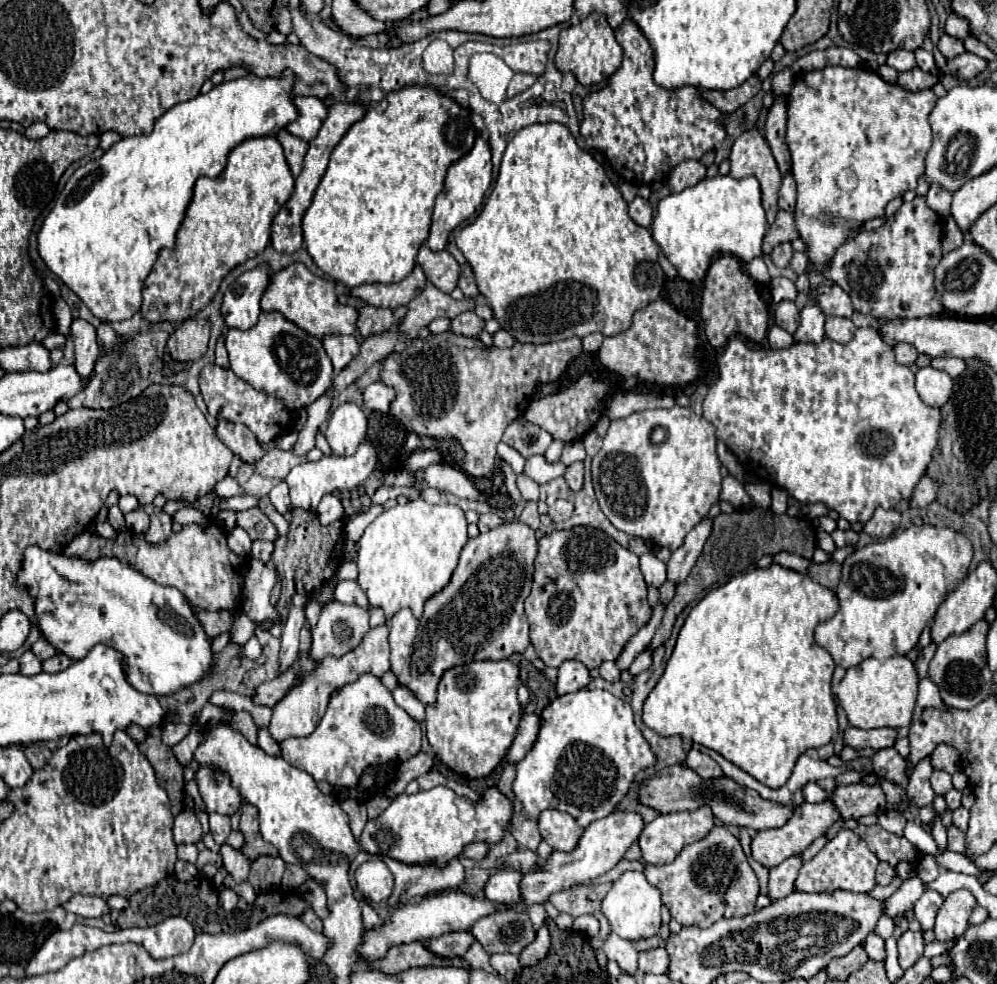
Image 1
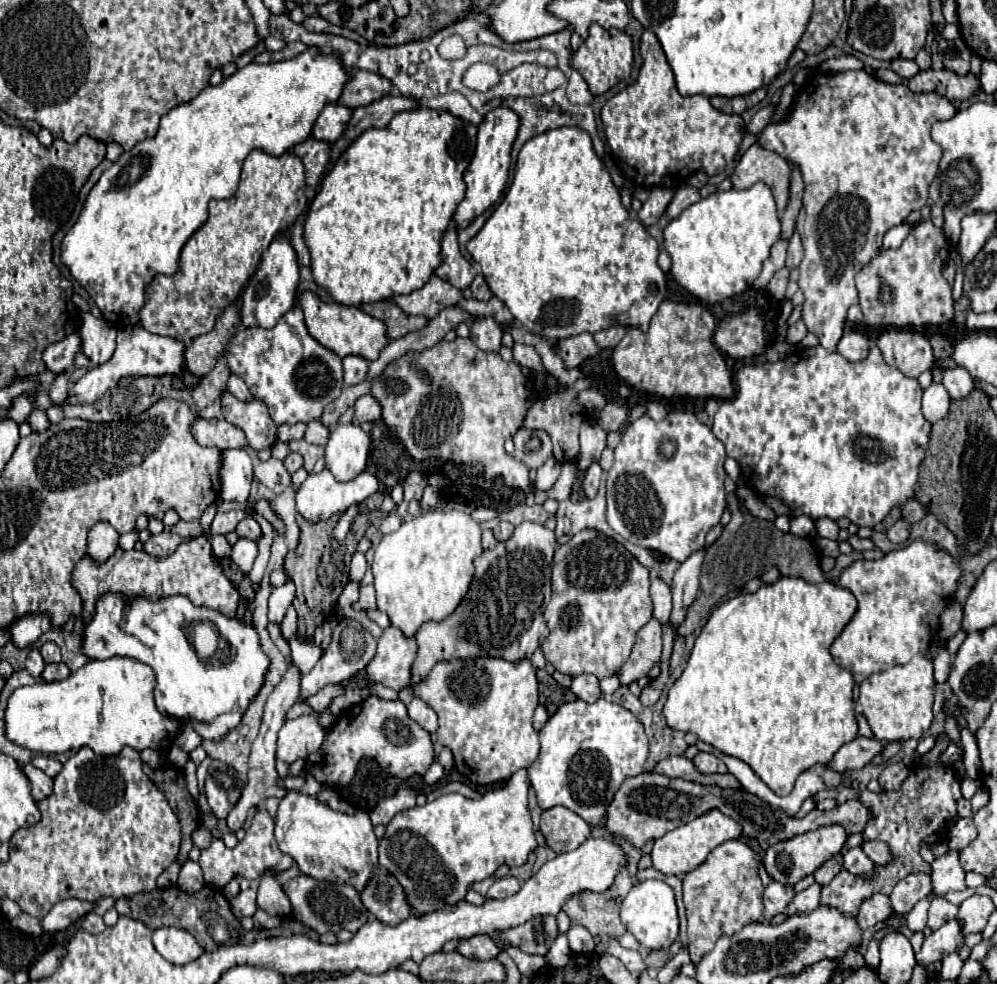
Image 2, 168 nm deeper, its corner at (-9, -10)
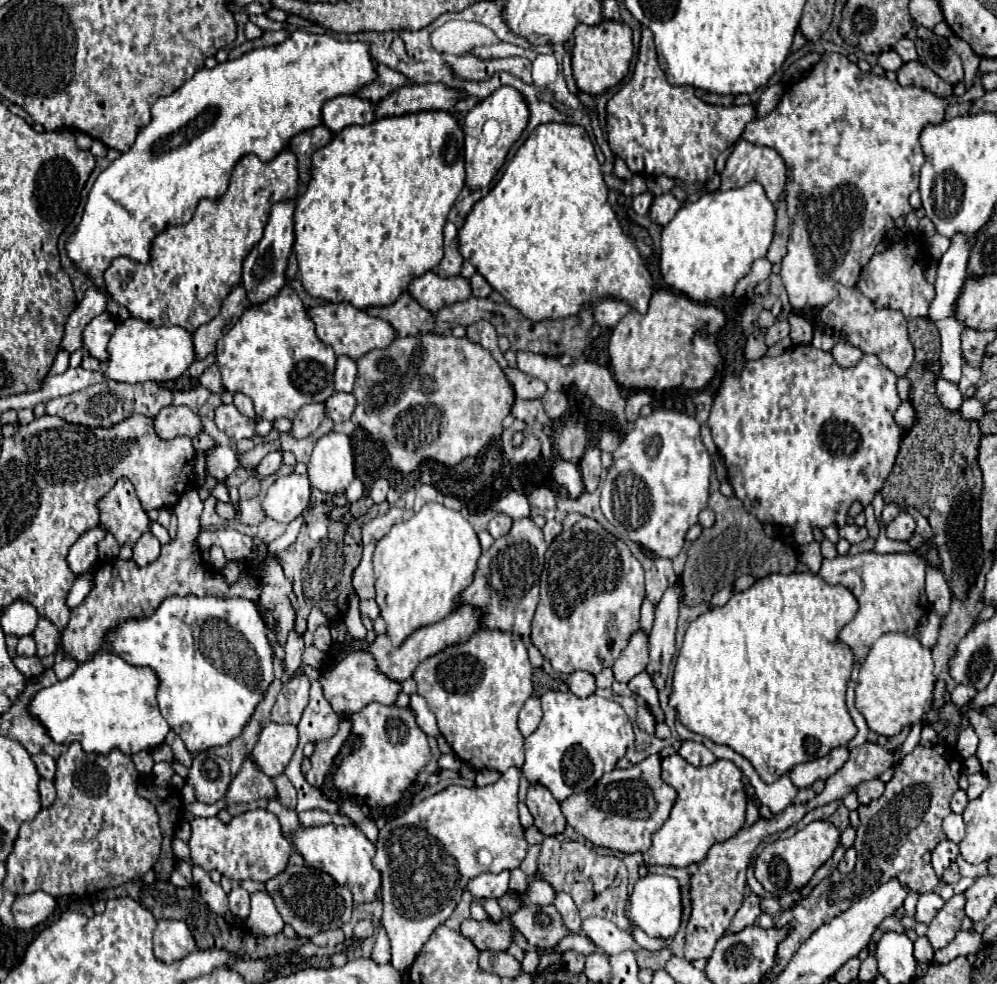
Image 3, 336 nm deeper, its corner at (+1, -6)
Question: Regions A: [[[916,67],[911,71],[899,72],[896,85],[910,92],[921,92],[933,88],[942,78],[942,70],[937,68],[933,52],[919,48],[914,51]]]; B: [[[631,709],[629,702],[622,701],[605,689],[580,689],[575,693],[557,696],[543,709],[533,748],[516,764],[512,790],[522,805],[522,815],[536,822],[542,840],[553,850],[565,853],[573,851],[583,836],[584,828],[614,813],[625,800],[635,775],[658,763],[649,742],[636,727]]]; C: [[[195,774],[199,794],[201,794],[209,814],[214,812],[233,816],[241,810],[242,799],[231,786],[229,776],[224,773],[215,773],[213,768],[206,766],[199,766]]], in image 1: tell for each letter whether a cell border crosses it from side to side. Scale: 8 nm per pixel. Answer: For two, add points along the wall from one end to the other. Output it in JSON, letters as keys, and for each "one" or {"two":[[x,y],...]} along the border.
{"A":{"two":[[916,65],[924,72],[937,75],[940,78]]},"B":{"two":[[538,822],[539,815],[545,809],[554,808],[566,812],[583,828]]},"C":"one"}

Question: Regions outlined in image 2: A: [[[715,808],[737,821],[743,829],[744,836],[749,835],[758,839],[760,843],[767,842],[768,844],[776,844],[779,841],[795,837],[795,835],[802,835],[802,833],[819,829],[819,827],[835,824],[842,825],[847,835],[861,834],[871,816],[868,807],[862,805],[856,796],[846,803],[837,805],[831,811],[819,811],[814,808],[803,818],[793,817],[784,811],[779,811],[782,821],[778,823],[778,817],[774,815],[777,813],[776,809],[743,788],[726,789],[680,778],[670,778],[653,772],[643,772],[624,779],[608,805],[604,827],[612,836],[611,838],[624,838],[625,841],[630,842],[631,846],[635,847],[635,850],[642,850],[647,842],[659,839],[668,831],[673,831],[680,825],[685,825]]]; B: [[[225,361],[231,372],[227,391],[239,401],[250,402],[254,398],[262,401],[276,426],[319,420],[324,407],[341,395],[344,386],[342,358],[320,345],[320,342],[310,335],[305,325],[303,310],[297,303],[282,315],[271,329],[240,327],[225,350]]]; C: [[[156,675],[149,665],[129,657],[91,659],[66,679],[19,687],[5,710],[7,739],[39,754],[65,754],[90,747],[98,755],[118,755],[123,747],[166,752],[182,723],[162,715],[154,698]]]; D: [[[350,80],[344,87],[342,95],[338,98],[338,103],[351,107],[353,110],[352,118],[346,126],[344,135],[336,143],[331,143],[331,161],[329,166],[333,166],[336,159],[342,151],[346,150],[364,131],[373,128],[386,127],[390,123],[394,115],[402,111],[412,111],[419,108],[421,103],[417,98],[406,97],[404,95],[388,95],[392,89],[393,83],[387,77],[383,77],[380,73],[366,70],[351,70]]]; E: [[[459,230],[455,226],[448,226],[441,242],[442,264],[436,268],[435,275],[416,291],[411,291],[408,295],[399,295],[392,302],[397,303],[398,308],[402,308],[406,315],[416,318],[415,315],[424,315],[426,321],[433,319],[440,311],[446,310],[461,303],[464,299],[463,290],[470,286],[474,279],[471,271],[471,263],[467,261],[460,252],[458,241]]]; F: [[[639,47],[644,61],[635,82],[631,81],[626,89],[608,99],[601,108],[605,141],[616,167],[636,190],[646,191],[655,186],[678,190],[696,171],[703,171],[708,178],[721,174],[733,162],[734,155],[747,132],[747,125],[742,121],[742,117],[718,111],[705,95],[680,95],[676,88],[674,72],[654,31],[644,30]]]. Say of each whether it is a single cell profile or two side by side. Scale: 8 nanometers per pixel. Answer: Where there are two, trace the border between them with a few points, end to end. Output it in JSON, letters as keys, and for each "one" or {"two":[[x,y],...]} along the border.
{"A":"one","B":{"two":[[231,374],[235,374],[255,397]]},"C":"one","D":{"two":[[386,94],[369,102],[352,109]]},"E":{"two":[[435,275],[444,278],[453,286],[462,290]]},"F":"one"}

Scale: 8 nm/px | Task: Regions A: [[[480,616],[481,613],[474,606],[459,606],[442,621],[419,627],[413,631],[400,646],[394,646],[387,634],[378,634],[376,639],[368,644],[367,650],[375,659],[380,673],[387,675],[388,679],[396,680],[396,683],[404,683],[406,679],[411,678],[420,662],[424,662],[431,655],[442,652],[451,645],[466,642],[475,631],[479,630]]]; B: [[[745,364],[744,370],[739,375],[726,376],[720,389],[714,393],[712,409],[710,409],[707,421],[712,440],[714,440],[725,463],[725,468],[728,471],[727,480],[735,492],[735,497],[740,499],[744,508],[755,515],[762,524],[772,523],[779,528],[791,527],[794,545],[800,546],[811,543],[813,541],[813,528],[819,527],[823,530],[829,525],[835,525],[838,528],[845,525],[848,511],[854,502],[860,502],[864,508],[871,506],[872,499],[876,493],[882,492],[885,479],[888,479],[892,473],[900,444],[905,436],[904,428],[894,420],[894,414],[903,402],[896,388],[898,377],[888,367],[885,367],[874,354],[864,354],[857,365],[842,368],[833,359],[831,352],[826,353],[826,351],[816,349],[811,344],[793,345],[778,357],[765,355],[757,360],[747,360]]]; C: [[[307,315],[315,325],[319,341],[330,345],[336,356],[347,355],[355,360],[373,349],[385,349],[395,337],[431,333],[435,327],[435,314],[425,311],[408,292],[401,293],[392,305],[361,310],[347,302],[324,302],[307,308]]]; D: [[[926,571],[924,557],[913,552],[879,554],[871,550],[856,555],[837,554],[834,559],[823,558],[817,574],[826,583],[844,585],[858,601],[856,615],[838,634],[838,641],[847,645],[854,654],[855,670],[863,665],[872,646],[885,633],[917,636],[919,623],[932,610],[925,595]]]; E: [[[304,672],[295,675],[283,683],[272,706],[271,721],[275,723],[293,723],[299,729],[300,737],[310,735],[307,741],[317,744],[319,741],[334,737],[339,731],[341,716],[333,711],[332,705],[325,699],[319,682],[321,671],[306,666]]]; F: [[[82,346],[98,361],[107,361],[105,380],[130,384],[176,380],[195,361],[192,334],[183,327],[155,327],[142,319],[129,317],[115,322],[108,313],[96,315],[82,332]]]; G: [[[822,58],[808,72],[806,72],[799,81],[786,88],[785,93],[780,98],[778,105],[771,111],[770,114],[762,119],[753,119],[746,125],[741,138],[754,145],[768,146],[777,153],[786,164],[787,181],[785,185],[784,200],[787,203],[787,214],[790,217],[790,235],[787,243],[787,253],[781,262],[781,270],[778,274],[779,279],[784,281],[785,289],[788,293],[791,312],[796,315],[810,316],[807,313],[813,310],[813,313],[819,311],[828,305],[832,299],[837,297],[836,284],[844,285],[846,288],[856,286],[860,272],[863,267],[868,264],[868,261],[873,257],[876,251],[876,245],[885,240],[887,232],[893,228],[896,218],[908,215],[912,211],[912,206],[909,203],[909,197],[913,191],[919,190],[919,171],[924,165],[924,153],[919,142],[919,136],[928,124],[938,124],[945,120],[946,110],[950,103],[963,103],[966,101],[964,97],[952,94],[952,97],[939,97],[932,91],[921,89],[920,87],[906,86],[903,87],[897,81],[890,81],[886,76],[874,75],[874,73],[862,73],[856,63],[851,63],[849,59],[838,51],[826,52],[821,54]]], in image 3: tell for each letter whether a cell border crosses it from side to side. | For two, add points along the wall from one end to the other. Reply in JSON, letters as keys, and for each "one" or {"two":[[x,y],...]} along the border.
{"A":"one","B":"one","C":{"two":[[364,312],[385,320],[397,336]]},"D":"one","E":{"two":[[302,672],[308,676],[310,688],[307,705],[303,709],[297,724]]},"F":{"two":[[117,322],[106,346],[107,360]]},"G":"one"}

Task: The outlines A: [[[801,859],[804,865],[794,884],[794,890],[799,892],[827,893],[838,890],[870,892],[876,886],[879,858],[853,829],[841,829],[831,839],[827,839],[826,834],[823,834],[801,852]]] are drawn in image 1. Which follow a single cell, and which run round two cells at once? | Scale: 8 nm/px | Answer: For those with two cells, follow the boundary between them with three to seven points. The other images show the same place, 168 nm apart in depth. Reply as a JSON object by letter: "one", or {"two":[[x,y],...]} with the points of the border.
{"A":{"two":[[828,839],[817,852],[804,863]]}}

